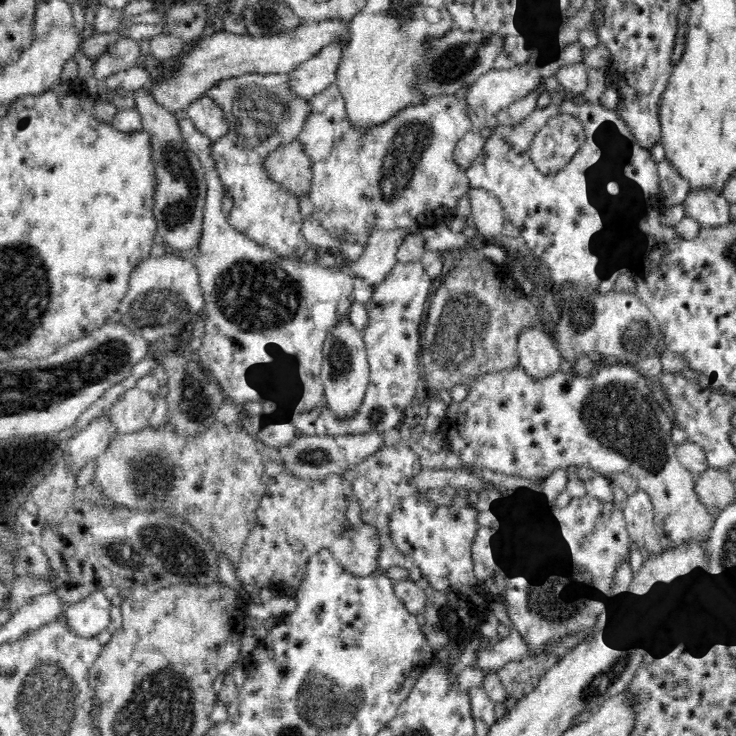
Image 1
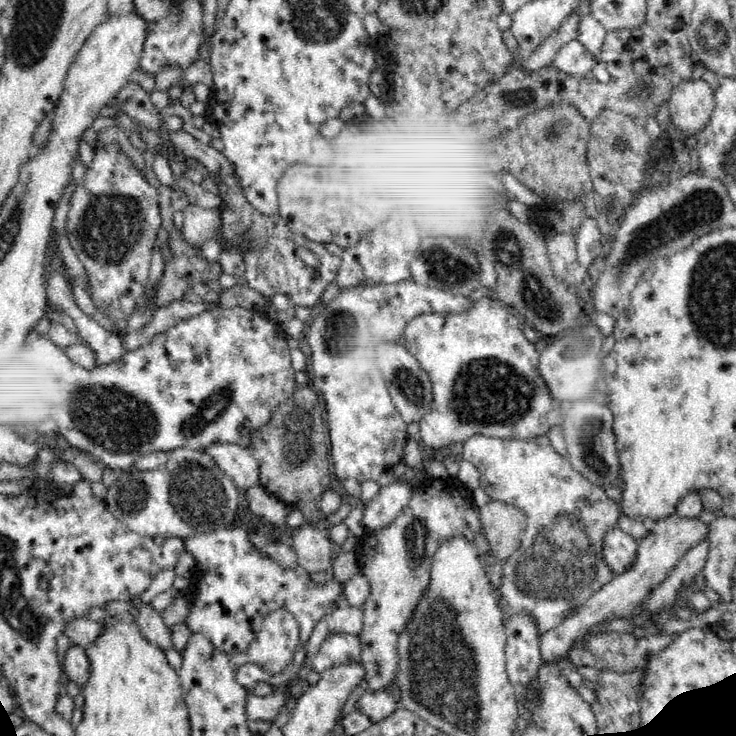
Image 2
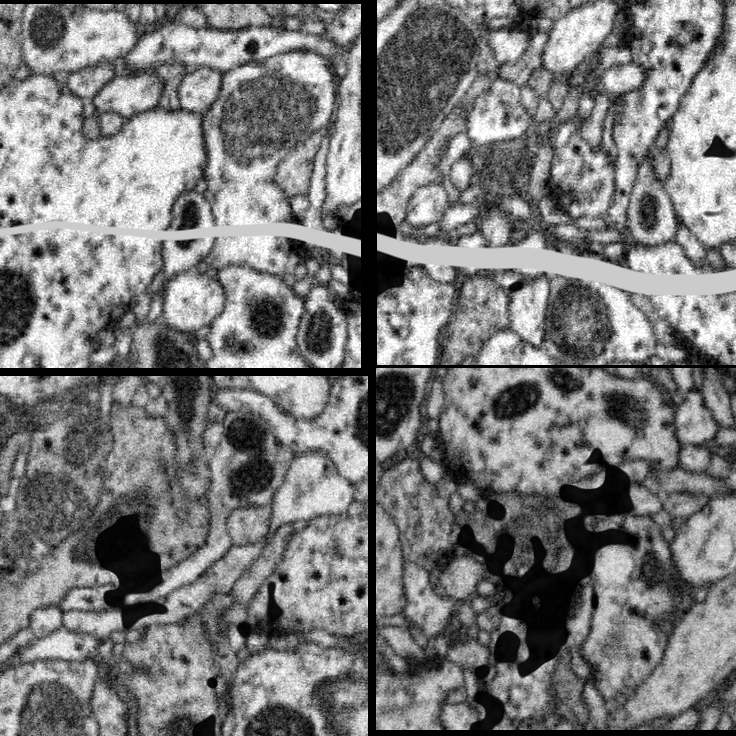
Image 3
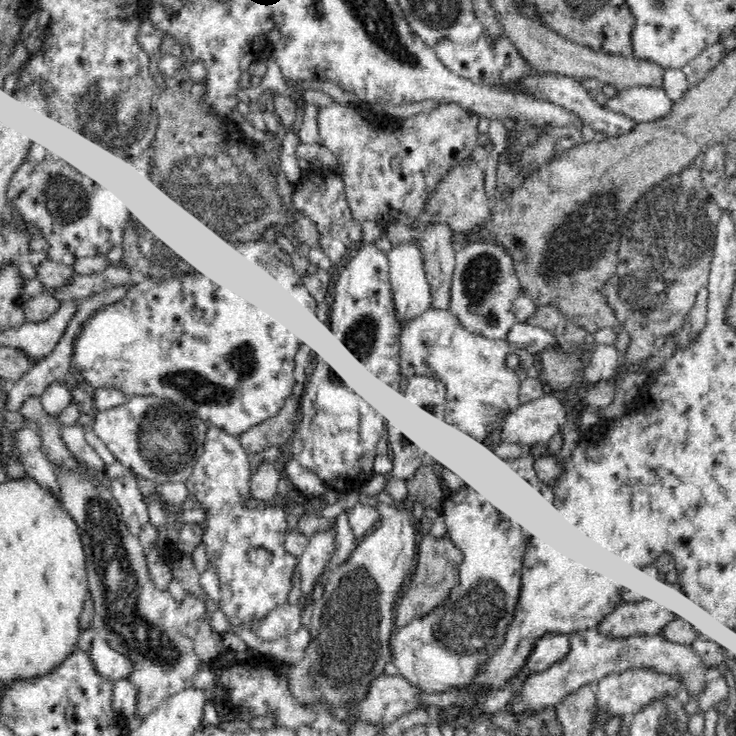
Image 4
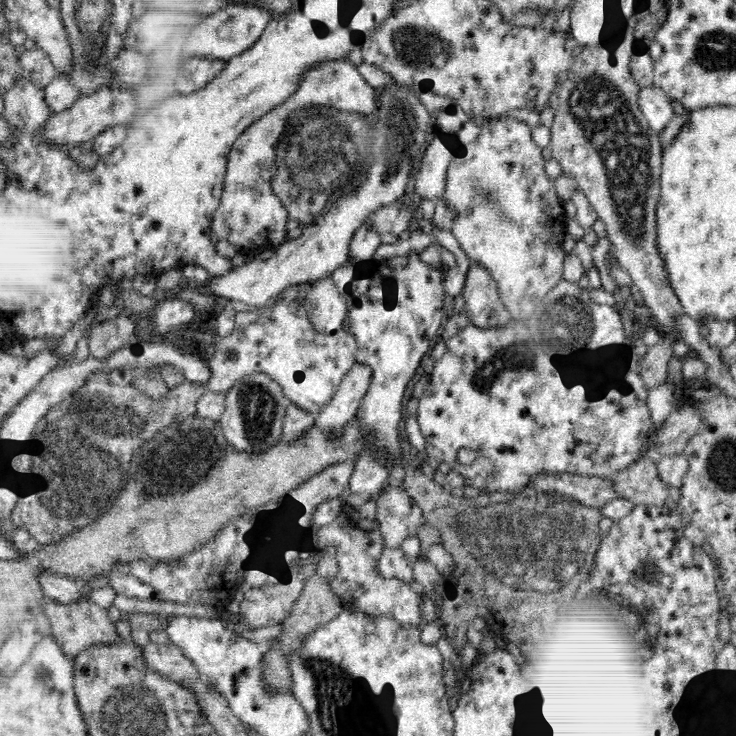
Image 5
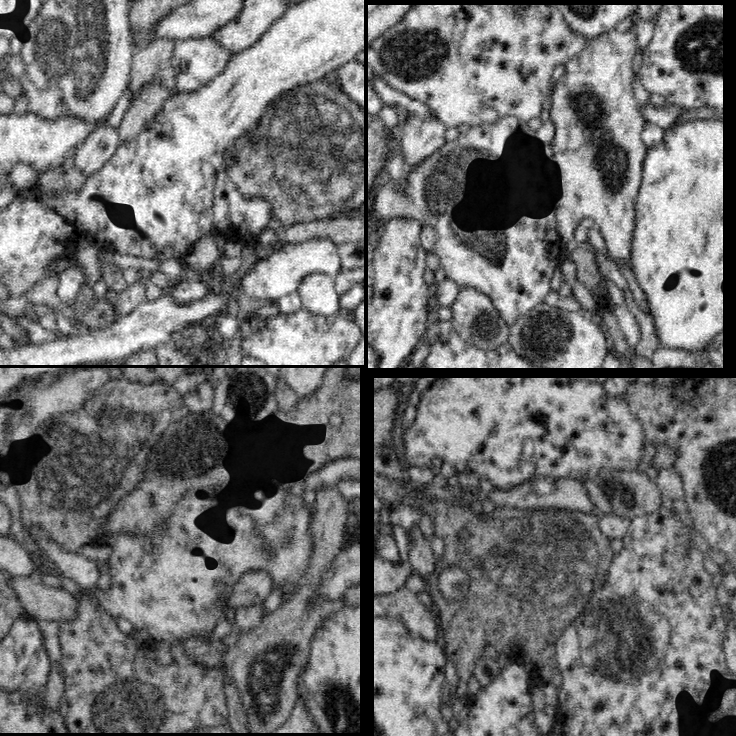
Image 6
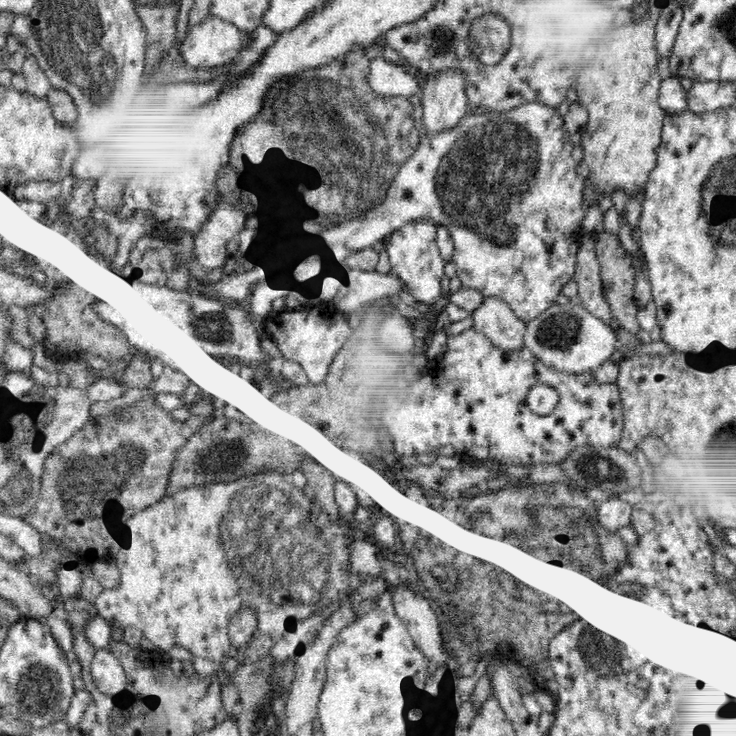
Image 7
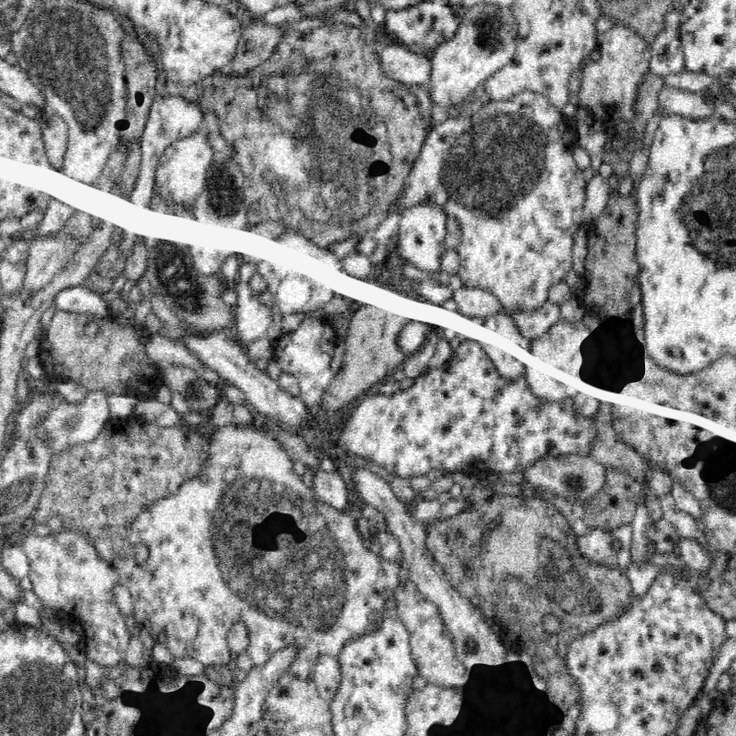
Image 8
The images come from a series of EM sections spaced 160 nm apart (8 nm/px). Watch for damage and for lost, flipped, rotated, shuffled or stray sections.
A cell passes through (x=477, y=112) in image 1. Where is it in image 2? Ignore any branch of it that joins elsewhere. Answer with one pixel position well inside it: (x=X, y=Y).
(x=318, y=709)

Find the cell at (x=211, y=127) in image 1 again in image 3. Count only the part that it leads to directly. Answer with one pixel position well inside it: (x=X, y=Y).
(x=199, y=90)

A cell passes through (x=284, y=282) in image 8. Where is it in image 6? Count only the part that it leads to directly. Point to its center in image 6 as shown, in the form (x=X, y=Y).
(x=318, y=293)

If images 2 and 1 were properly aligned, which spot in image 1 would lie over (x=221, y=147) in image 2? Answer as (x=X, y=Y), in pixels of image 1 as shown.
(x=420, y=628)

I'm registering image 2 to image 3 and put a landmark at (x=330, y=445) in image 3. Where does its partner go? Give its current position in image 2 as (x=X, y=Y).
(x=380, y=299)

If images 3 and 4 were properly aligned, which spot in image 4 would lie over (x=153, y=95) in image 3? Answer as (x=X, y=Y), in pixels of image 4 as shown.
(x=591, y=633)

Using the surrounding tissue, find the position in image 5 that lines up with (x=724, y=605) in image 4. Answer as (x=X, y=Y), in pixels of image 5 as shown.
(x=36, y=98)

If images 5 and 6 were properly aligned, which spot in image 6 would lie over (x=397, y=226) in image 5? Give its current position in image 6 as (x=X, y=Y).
(x=383, y=230)

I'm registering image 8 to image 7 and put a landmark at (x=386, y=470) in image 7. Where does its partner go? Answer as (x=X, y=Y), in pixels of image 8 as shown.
(x=377, y=488)

